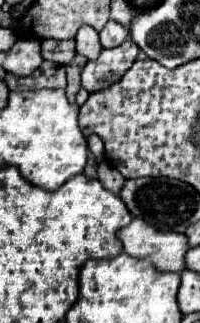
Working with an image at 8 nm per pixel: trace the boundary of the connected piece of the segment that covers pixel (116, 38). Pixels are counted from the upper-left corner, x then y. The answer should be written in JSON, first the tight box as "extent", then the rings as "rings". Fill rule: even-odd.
{"extent":[99,21,129,47],"rings":[[[109,21],[101,31],[99,31],[99,37],[101,37],[101,45],[103,47],[117,47],[121,45],[127,37],[129,37],[129,31],[117,23],[117,21]]]}

